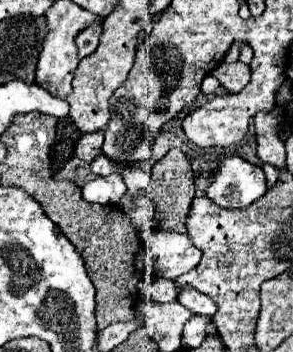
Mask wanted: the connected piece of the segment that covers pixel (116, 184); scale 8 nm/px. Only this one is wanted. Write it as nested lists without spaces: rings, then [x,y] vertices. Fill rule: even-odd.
[[[110,174],[110,176],[100,176],[82,186],[82,196],[86,202],[96,202],[96,204],[116,204],[126,192],[126,184],[120,174]]]

